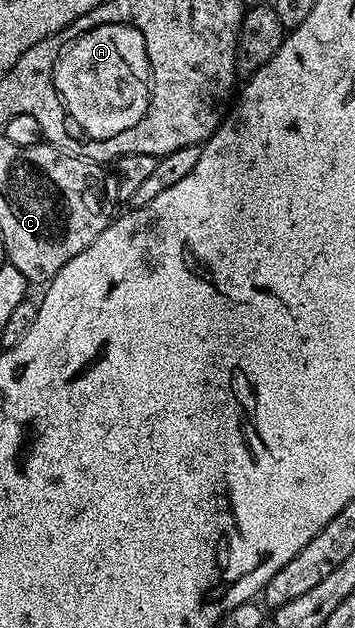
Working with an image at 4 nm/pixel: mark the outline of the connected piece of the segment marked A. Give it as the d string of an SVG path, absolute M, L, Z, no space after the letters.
M132 21L98 22L96 27L81 29L79 33L65 37L51 79L51 87L61 101L63 111L63 124L56 144L62 153L83 159L84 149L117 140L121 133L132 132L141 125L141 121L145 121L145 117L149 117L149 109L153 109L153 85L156 85L153 68L147 59L149 42L149 38L145 38L143 31L139 31Z

